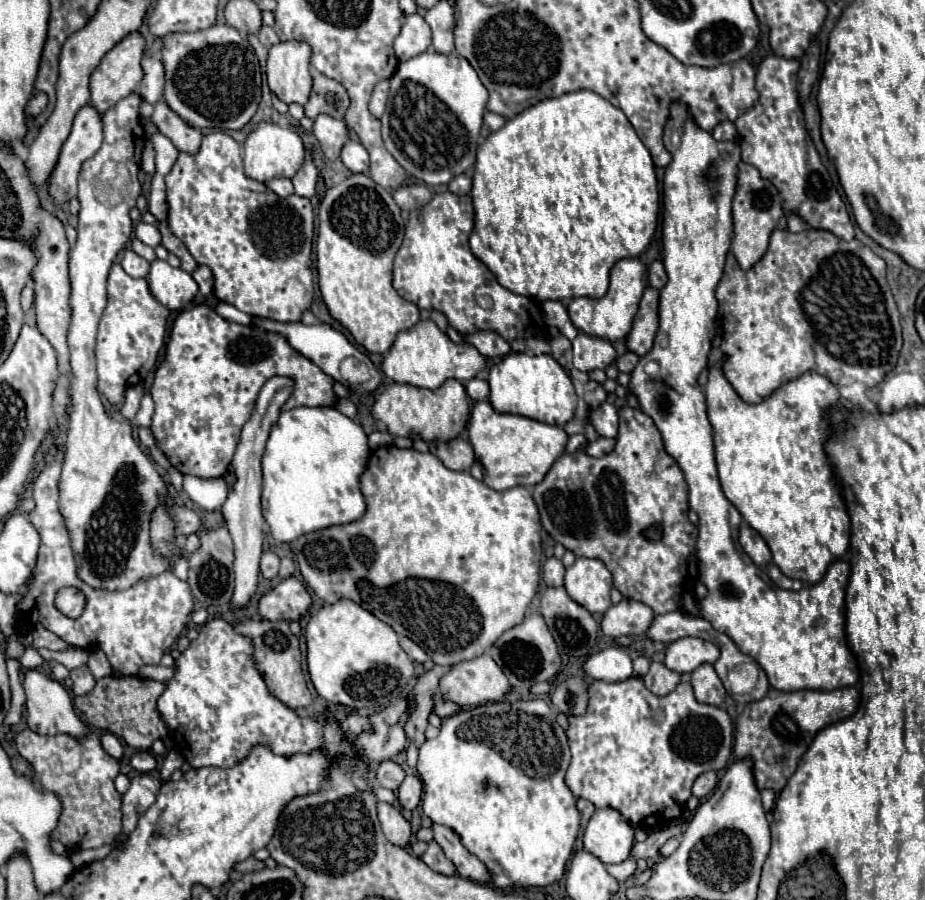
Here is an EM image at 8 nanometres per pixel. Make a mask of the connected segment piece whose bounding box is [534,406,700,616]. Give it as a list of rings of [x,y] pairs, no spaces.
[[[624,406],[620,410],[620,432],[610,454],[602,458],[592,458],[584,452],[562,454],[544,480],[536,484],[534,502],[540,510],[544,530],[554,538],[554,542],[560,542],[576,556],[602,560],[612,572],[614,586],[624,598],[650,606],[654,614],[680,610],[690,616],[700,616],[694,592],[698,582],[698,528],[688,520],[688,484],[676,460],[666,454],[660,432],[638,408]]]

